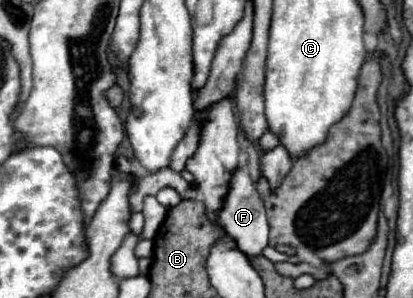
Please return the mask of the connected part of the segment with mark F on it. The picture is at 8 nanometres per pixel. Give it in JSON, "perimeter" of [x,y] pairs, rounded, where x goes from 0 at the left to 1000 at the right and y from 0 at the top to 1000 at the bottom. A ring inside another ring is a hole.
{"perimeter":[[[576,554],[562,574],[562,601],[557,601],[557,628],[547,661],[538,668],[533,701],[523,708],[523,748],[528,762],[538,762],[576,822],[576,836],[596,856],[630,856],[634,836],[649,822],[649,742],[644,742],[644,708],[639,708],[639,681],[605,601],[605,587]]]}

